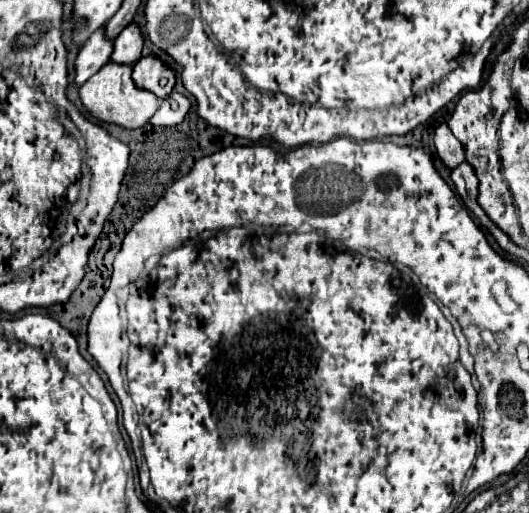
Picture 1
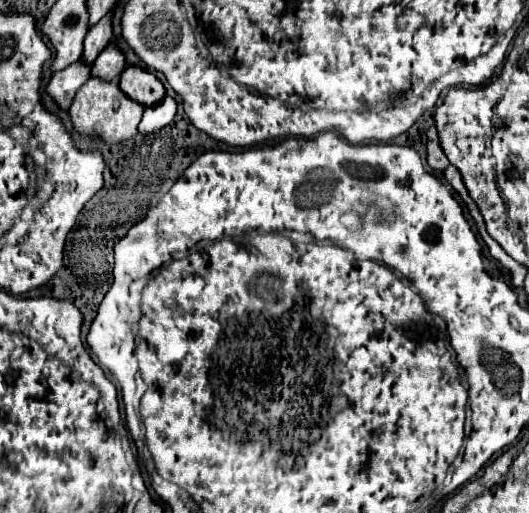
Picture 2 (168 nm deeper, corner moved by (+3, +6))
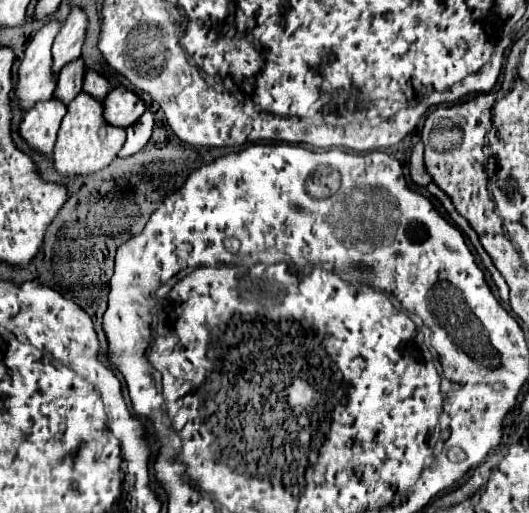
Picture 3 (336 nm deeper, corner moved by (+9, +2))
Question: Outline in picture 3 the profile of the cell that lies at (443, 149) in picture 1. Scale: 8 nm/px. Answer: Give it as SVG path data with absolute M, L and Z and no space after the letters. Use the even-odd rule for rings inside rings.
M417 143L413 147L411 161L409 161L409 175L411 175L411 181L419 187L425 187L431 183L431 177L427 175L425 165L423 165L423 143Z

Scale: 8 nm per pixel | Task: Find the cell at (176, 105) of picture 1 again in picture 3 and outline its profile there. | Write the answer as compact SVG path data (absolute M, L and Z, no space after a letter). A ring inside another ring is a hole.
M145 111L131 127L125 129L127 131L127 141L123 145L123 149L119 151L119 157L127 157L127 155L133 155L135 151L143 149L145 143L149 141L151 137L151 131L153 131L153 115L149 111Z

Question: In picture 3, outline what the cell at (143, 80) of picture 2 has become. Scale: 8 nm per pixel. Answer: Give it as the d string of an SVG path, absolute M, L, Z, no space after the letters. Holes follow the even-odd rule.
M117 87L103 101L103 119L115 127L129 127L145 113L143 101L131 91Z

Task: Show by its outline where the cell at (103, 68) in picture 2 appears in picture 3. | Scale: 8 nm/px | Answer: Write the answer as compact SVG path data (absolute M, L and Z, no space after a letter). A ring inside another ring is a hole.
M89 69L83 79L83 91L93 95L93 99L103 101L105 95L109 93L109 81L105 77L101 77L99 73L95 73L93 69Z

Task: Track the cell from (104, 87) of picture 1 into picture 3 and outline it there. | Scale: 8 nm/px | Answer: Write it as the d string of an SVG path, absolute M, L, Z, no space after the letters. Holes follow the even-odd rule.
M79 93L77 99L67 105L67 115L61 121L61 129L53 151L55 171L61 177L91 175L95 171L101 171L117 157L123 143L125 143L125 129L103 123L103 105L95 101L91 95Z

